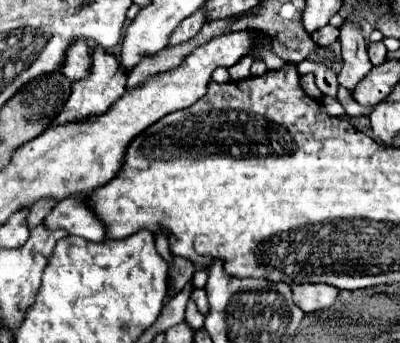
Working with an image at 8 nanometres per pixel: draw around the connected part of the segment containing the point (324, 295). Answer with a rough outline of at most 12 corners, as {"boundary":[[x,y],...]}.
{"boundary":[[294,284],[296,306],[310,314],[330,308],[340,290],[330,284]]}

